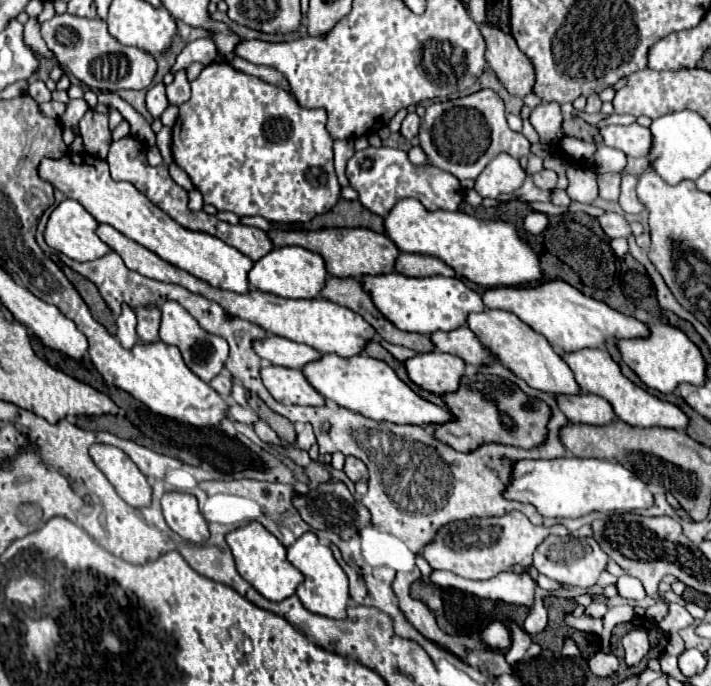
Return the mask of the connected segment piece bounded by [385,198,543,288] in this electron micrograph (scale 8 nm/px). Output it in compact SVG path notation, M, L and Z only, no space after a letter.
M401 200L385 218L387 236L401 252L427 254L449 264L457 274L467 280L489 286L527 286L543 282L543 270L537 252L527 240L521 238L517 228L503 220L479 220L465 212L429 212L419 200Z

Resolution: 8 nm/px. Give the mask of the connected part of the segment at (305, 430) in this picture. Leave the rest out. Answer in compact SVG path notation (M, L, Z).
M307 422L303 426L299 426L299 432L297 432L297 442L295 442L299 448L303 450L309 450L311 444L315 444L315 434L313 434L313 426Z

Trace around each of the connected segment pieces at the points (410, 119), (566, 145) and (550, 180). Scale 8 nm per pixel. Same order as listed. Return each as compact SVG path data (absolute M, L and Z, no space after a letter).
M407 114L407 118L403 120L399 132L401 132L407 140L411 140L413 136L417 136L417 132L419 132L419 116L417 116L417 114Z
M565 136L565 138L561 140L561 146L563 146L563 150L565 150L569 156L573 156L575 160L587 160L587 158L591 158L591 156L595 154L595 150L597 150L597 144L585 142L585 140L577 140L577 138L569 138L569 136Z
M541 170L539 174L535 174L533 182L535 182L535 186L539 186L541 190L555 190L557 174L555 174L553 170Z

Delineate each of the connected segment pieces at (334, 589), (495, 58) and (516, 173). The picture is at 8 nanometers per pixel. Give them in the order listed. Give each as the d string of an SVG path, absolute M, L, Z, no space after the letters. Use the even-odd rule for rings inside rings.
M307 532L295 540L293 546L287 548L289 562L299 568L305 576L305 582L297 586L297 596L303 606L315 614L329 616L329 618L347 618L347 602L349 602L349 578L345 570L333 556L333 550L319 542L315 532Z
M483 26L481 36L487 44L485 60L507 92L517 98L527 96L535 84L533 64L529 64L529 58L517 48L513 36L495 26Z
M509 154L495 156L475 180L475 190L483 198L497 198L505 192L515 192L525 180L525 170L519 160Z

